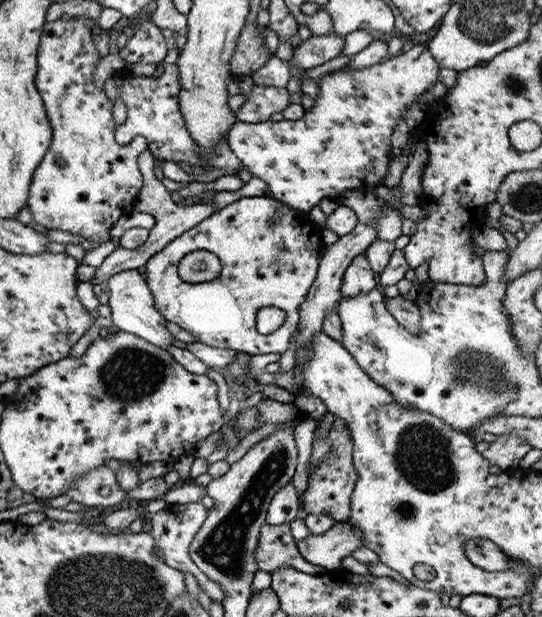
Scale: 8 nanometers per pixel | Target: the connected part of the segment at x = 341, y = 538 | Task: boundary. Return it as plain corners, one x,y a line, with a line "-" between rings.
335,523
321,536
306,536
297,540
300,557
308,563
323,567
325,570
338,569
341,560
351,552
363,547
360,531
347,523

